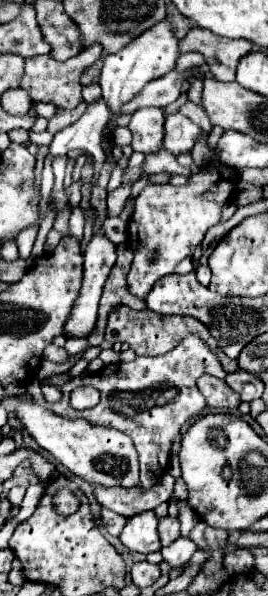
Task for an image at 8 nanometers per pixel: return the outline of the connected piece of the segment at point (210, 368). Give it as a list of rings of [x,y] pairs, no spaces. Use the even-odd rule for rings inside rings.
[[[190,334],[174,350],[170,350],[164,356],[136,358],[134,362],[116,362],[116,364],[102,368],[100,372],[96,372],[92,376],[74,378],[74,380],[62,384],[60,386],[62,400],[56,404],[50,404],[44,400],[38,380],[32,380],[28,384],[28,394],[32,396],[32,400],[36,404],[50,408],[50,412],[56,412],[58,416],[66,416],[68,420],[84,418],[94,426],[108,426],[108,428],[116,428],[116,430],[128,434],[140,456],[140,486],[144,490],[148,490],[152,484],[156,484],[160,480],[160,476],[168,468],[172,440],[180,434],[184,424],[192,422],[206,408],[206,400],[196,386],[196,380],[202,374],[210,374],[216,378],[226,376],[216,354],[210,352],[198,336]],[[76,386],[94,386],[102,394],[100,404],[96,408],[84,410],[84,412],[72,410],[68,406],[68,400],[70,400],[72,388],[76,388]]]

